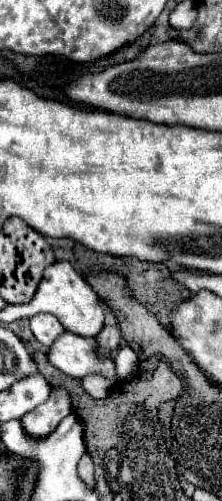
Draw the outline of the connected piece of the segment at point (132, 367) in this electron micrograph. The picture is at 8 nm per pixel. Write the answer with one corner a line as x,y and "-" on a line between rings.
128,345
120,347
120,351
118,351
118,355
114,357
114,361
116,363
116,371
118,371
119,382
134,377
139,370
140,361
138,357
136,357
136,353
132,351
132,347
128,347

